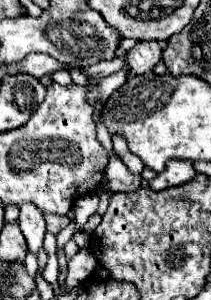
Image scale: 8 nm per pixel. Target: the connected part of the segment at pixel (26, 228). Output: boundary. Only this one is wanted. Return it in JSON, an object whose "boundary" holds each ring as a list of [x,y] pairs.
{"boundary":[[[24,203],[20,207],[20,231],[26,237],[28,243],[28,251],[38,255],[38,251],[42,249],[44,243],[44,235],[46,235],[46,225],[44,225],[44,215],[30,203]]]}

